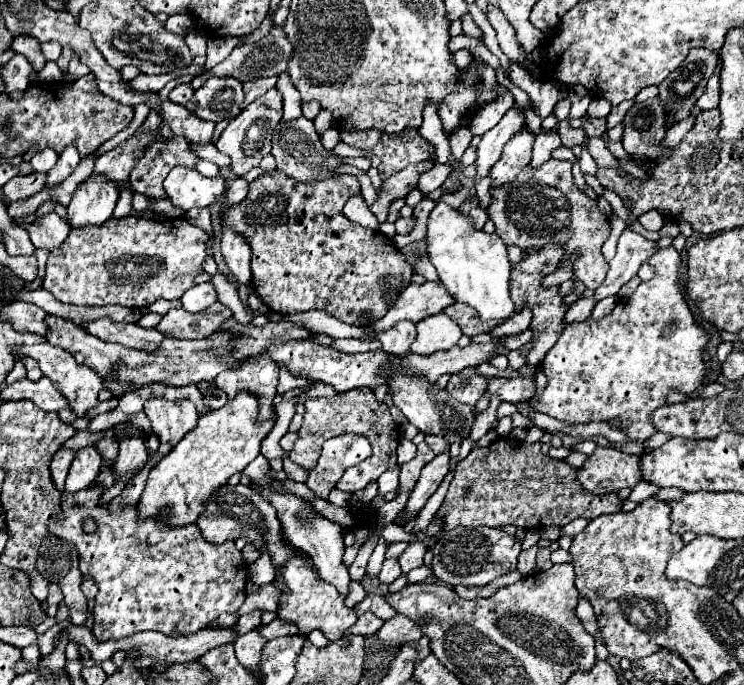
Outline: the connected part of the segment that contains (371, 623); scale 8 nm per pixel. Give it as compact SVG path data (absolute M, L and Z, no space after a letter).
M366 612L366 614L362 614L358 620L356 620L356 624L354 626L350 626L348 628L348 632L346 634L360 634L360 636L366 636L366 634L376 634L380 628L382 628L382 618L378 618L378 616L374 616L372 612Z

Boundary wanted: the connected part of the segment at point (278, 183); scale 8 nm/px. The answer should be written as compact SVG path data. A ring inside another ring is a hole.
M272 170L250 182L248 196L240 204L222 210L220 226L246 236L246 242L252 248L252 286L270 310L282 314L324 310L342 322L358 324L362 312L374 312L374 316L386 312L388 302L384 300L382 278L396 276L404 280L404 286L410 284L412 268L406 264L404 254L396 250L382 232L368 230L344 216L342 208L346 200L358 194L360 182L350 174L334 176L318 184L298 184L282 170Z

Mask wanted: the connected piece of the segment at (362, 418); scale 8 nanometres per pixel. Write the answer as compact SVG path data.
M354 388L354 390L348 390L348 392L338 392L332 398L316 398L316 400L308 398L304 402L304 406L306 406L304 424L298 430L296 446L290 452L290 460L292 462L300 464L306 470L312 470L316 466L316 460L320 458L322 444L328 438L334 438L338 434L354 432L354 434L362 434L362 436L366 436L370 440L370 444L374 448L374 454L368 460L364 460L364 468L362 466L348 468L342 474L342 478L336 482L338 490L352 494L356 490L366 488L370 482L376 482L382 472L398 468L396 446L400 442L400 426L390 416L388 406L384 402L378 402L376 396L374 396L374 392L370 388Z

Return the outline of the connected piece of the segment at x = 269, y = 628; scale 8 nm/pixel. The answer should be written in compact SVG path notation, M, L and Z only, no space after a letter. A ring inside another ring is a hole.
M274 620L270 624L264 624L264 626L258 626L258 632L262 638L266 640L272 640L272 638L278 638L278 636L284 636L284 634L296 634L298 628L294 628L294 624L286 624L284 620Z

